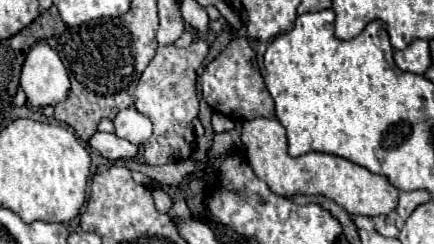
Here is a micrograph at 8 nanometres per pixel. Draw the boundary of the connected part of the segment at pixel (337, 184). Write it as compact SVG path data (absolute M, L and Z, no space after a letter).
M254 118L240 122L242 126L242 148L246 160L252 166L254 174L268 184L268 188L278 196L294 194L322 194L342 206L348 214L364 216L386 216L396 208L398 190L380 174L372 174L366 168L332 154L310 152L298 158L292 158L286 152L286 130L276 118Z

